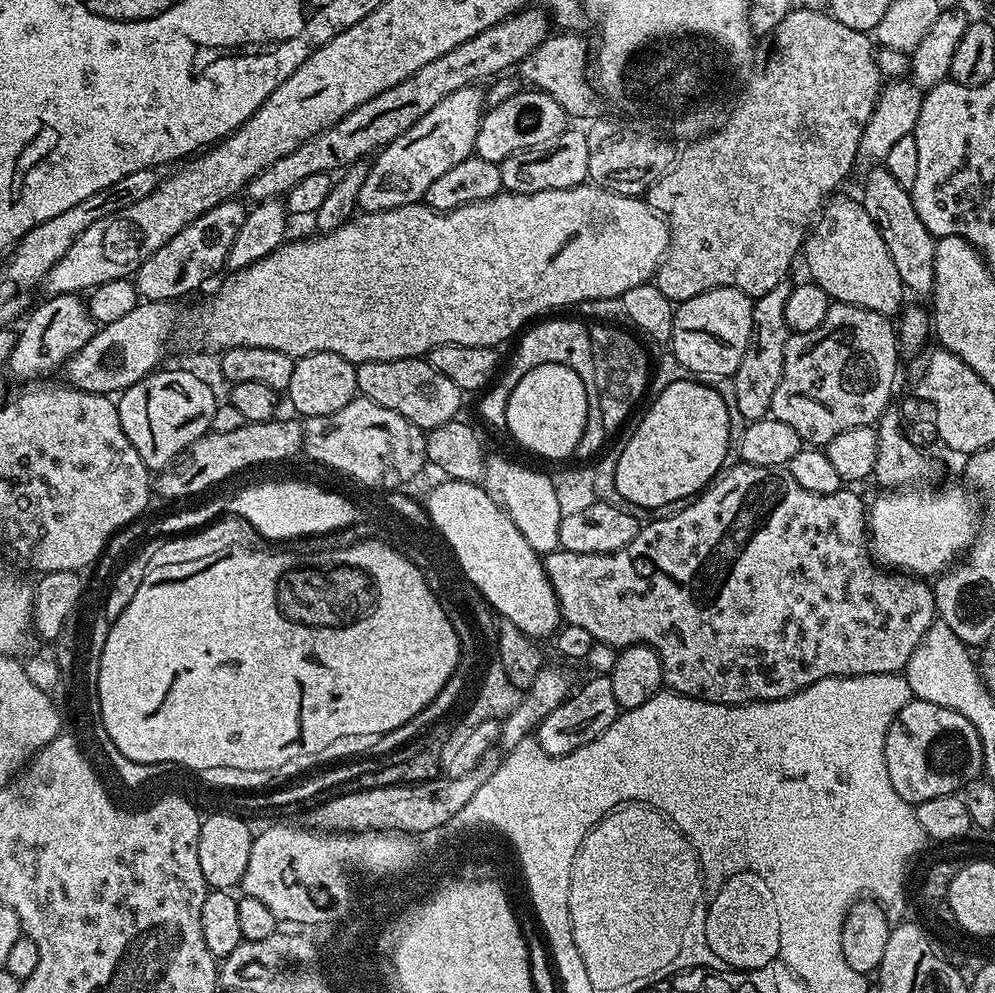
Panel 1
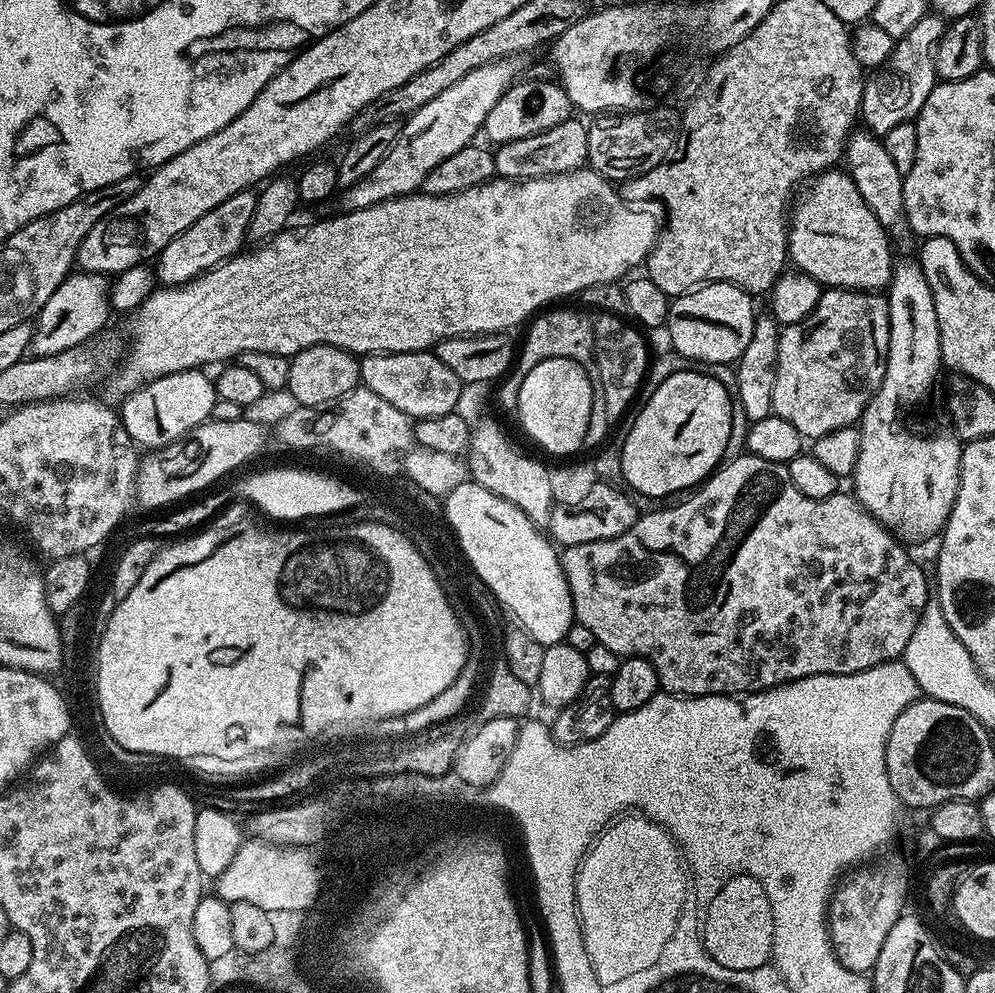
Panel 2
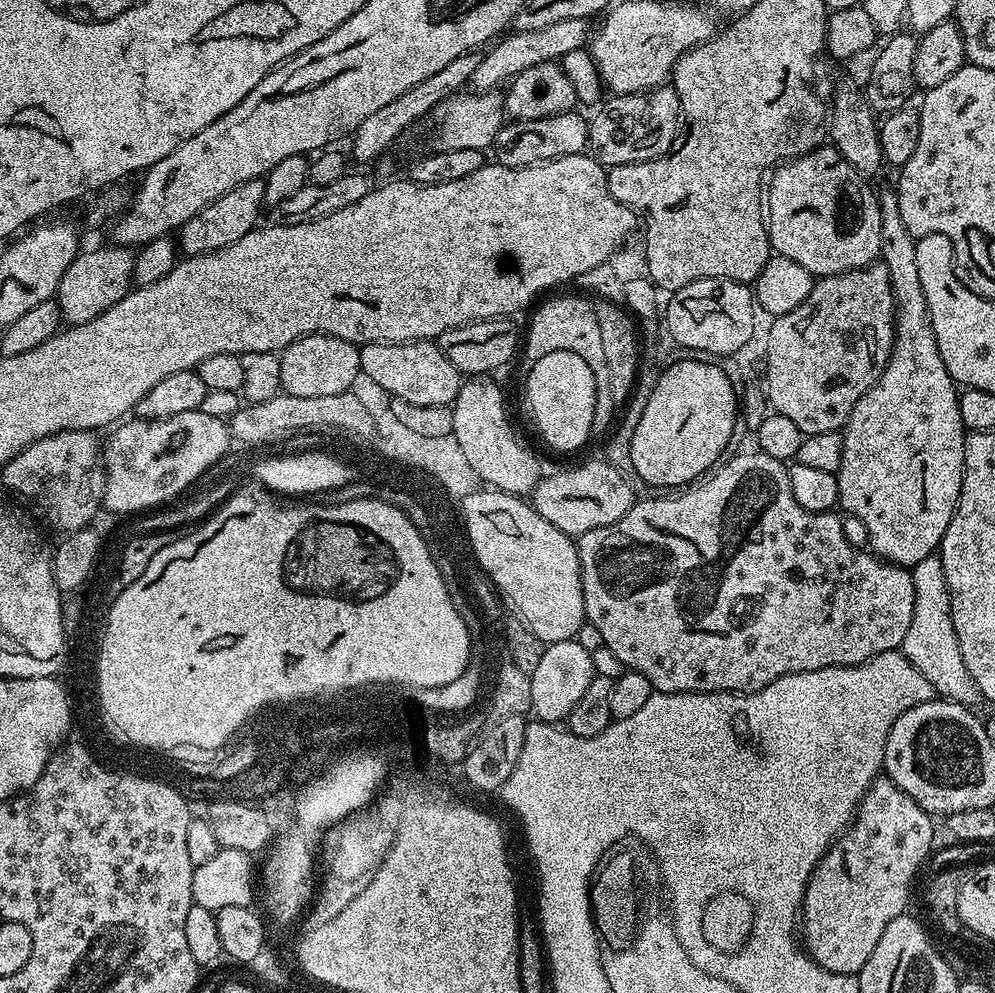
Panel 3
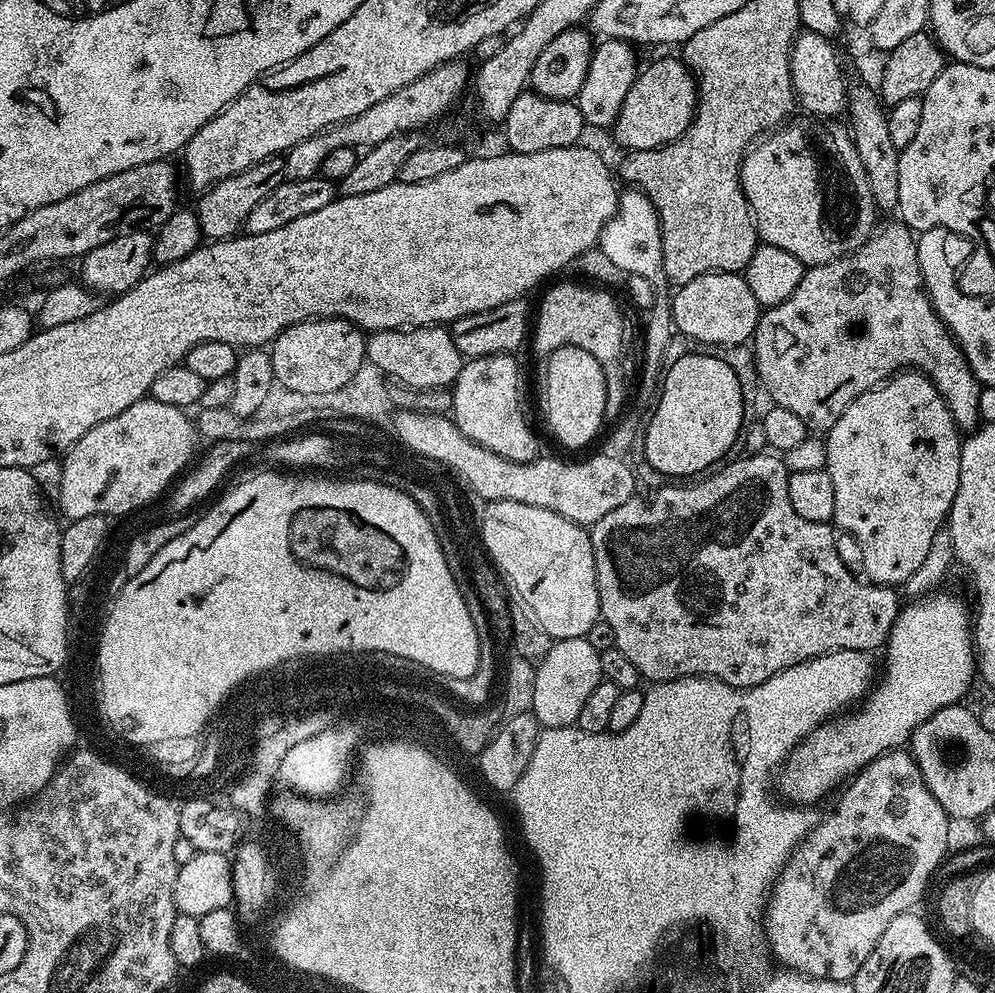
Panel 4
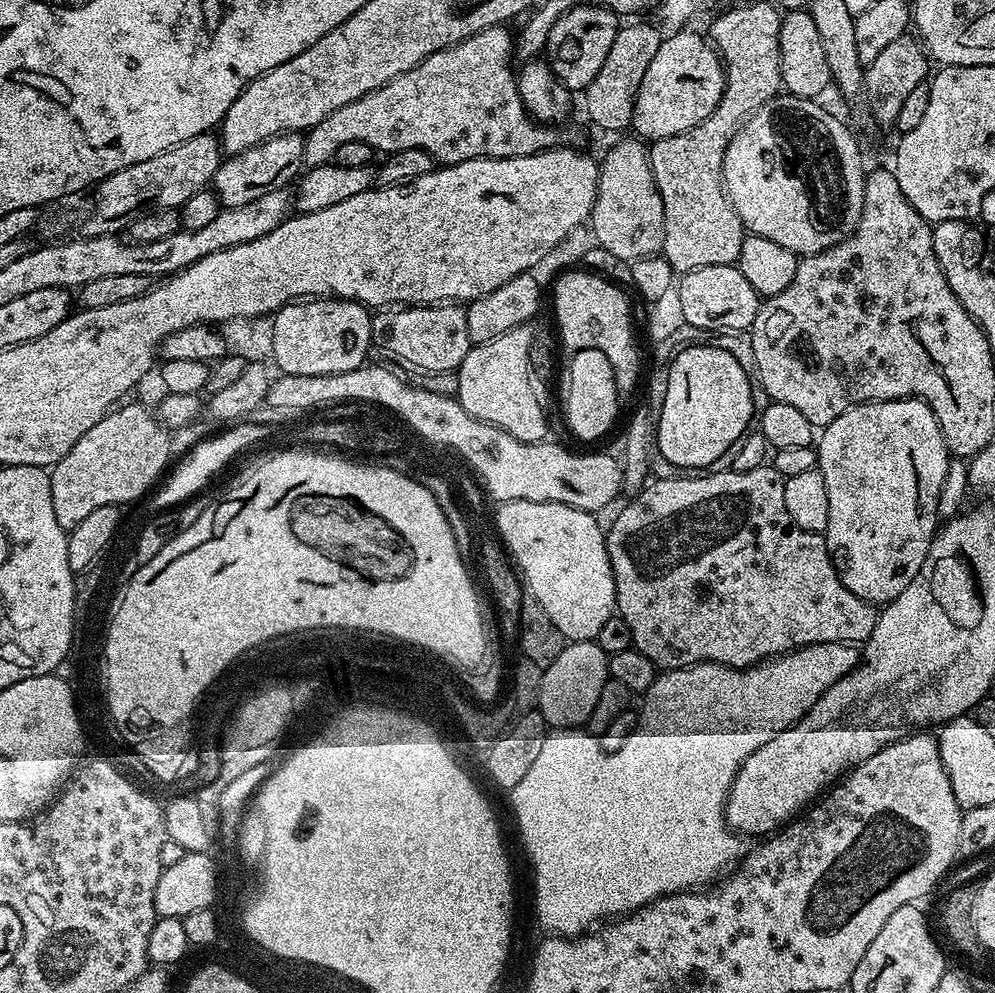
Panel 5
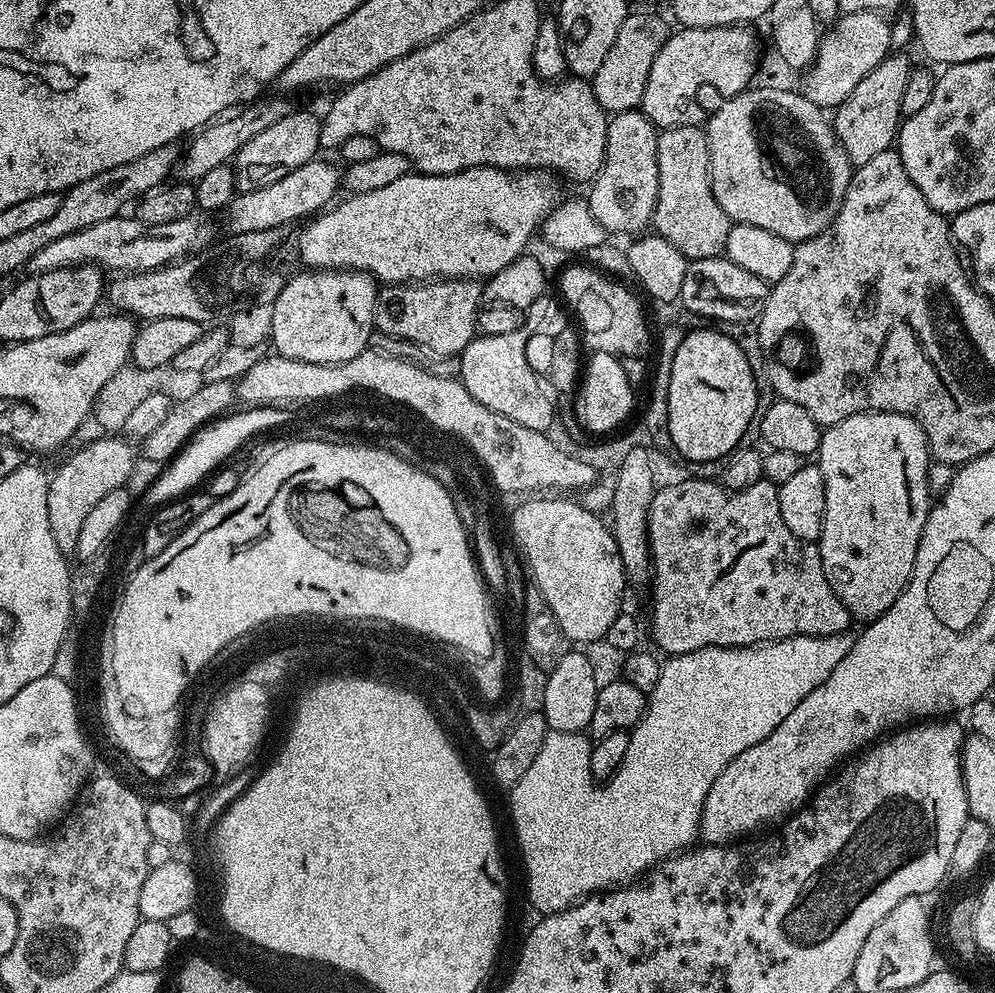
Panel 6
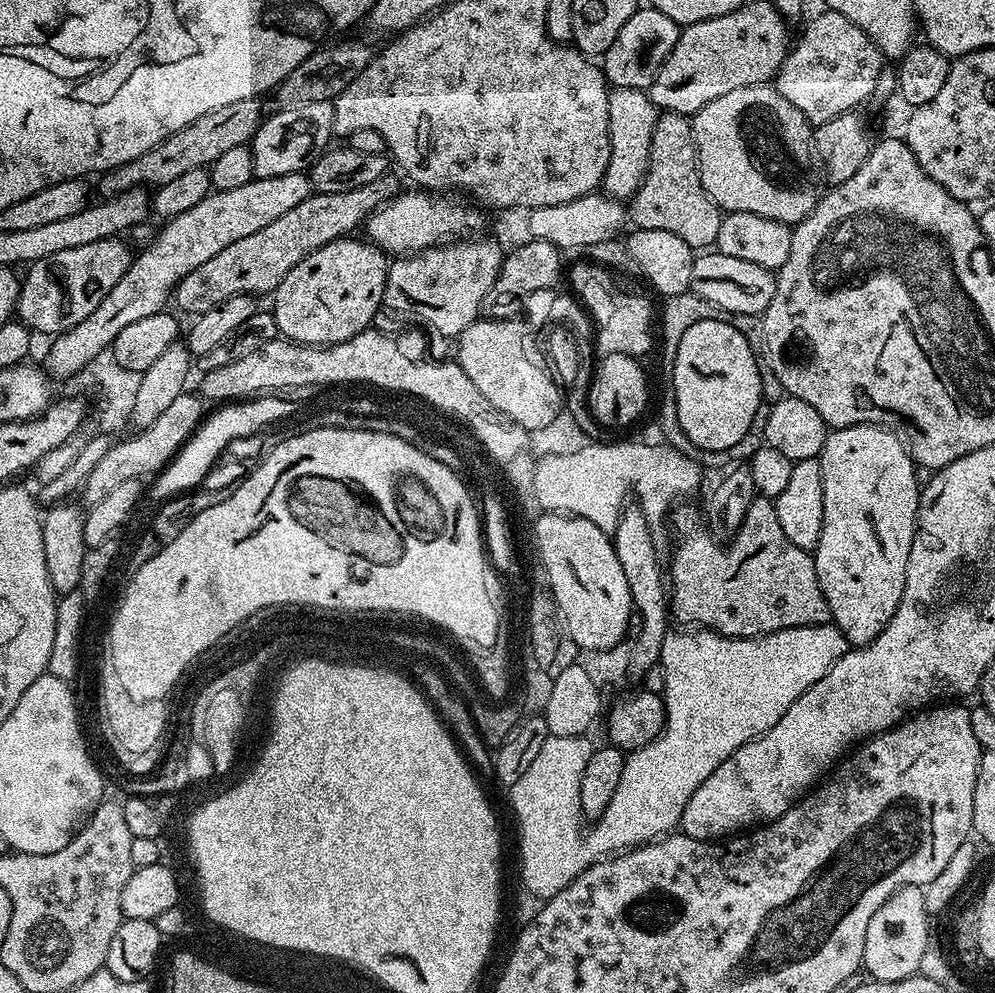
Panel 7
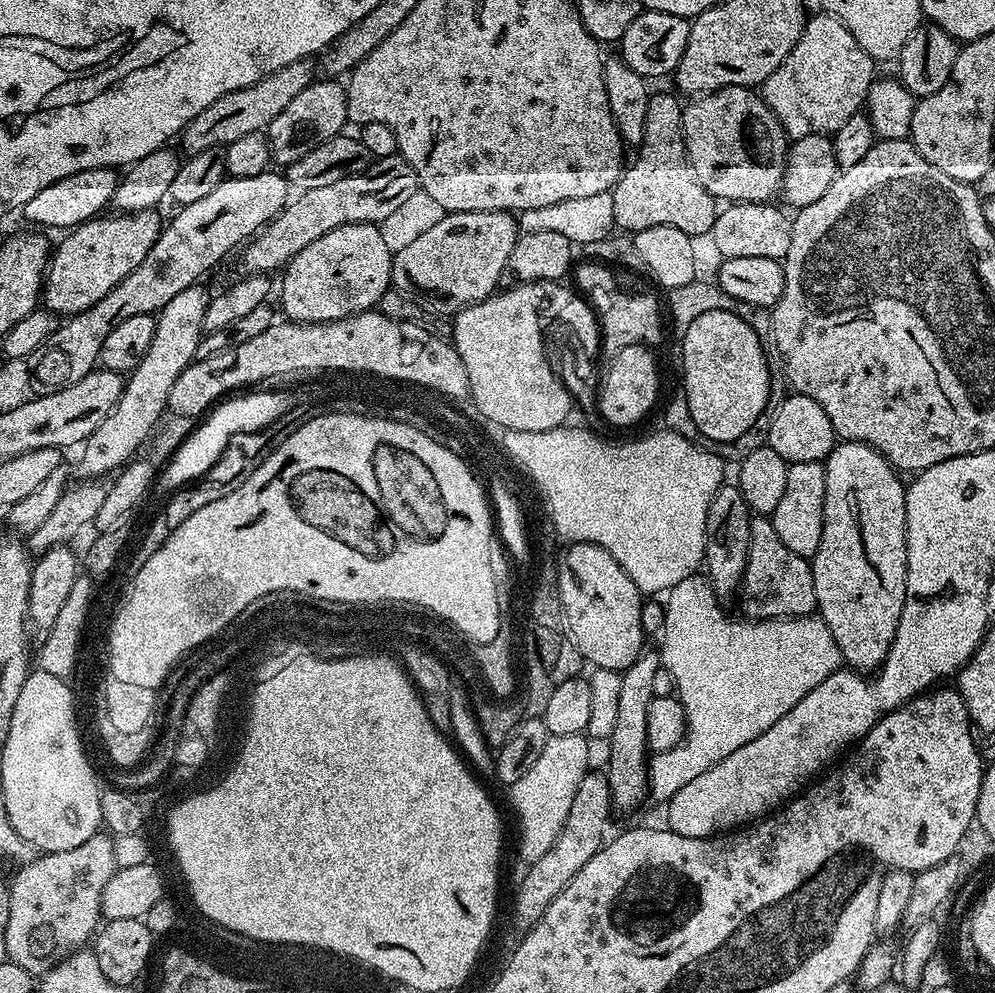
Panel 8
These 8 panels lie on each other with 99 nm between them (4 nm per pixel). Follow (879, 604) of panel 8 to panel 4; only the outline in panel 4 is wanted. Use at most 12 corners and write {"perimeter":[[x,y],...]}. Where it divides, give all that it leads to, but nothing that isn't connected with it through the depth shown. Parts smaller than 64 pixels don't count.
{"perimeter":[[897,372],[828,429],[832,520],[904,586],[958,494],[962,432]]}

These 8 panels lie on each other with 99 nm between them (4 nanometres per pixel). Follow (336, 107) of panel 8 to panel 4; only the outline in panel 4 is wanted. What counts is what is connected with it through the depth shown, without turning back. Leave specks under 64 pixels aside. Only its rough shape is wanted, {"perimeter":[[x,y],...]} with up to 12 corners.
{"perimeter":[[283,159],[258,162],[194,204],[201,237],[232,239],[284,183]]}

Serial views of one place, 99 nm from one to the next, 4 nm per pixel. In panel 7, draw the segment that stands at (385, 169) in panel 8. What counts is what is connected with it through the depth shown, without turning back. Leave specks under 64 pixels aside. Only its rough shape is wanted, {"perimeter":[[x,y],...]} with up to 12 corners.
{"perimeter":[[402,185],[313,191],[174,293],[184,312],[267,297],[314,250],[355,233]]}

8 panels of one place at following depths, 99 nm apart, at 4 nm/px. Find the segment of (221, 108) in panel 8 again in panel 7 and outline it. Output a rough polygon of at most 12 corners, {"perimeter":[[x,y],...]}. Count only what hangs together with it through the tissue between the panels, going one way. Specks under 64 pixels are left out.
{"perimeter":[[259,99],[230,102],[99,177],[100,196],[155,190],[212,165],[260,128]]}

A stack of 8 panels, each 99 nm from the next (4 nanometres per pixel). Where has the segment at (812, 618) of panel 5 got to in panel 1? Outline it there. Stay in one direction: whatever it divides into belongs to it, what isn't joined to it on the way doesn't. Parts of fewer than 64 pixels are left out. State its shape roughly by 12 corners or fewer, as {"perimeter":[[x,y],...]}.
{"perimeter":[[729,467],[563,623],[711,704],[903,673],[933,585],[856,490]]}

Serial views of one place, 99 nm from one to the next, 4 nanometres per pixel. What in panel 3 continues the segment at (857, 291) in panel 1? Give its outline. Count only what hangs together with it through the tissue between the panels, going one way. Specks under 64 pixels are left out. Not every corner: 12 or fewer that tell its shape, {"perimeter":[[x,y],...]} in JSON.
{"perimeter":[[821,146],[766,180],[768,243],[816,278],[879,257],[871,183]]}

